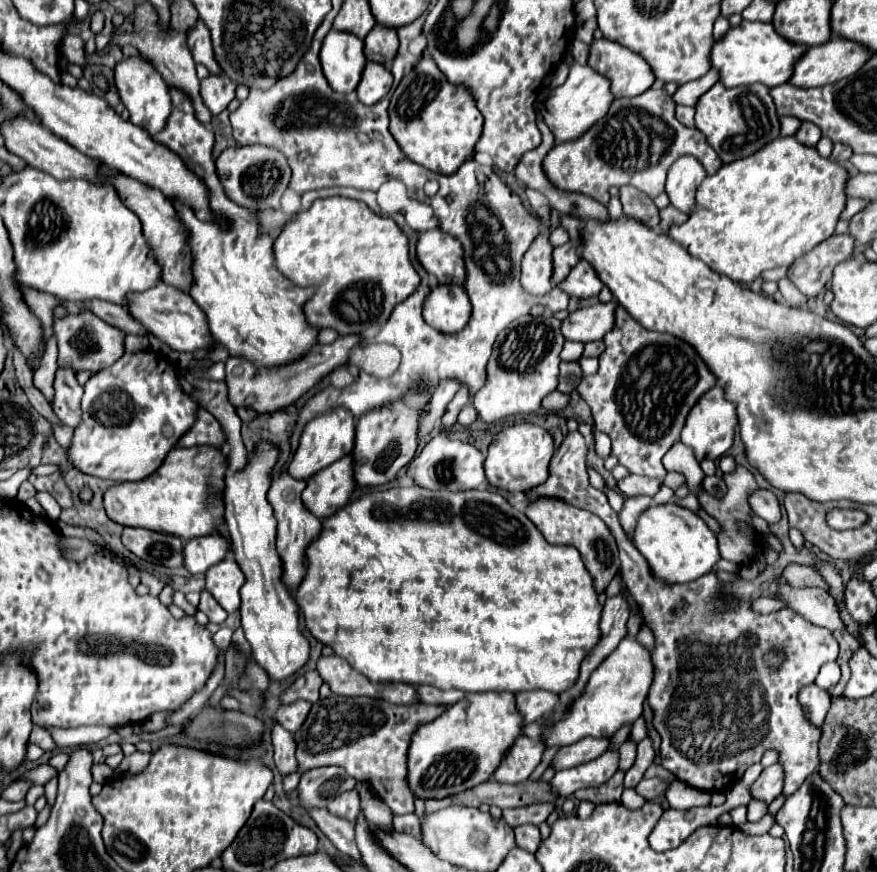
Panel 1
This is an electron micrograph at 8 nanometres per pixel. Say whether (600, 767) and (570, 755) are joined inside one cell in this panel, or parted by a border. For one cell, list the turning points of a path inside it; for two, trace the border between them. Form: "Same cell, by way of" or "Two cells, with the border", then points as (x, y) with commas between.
Two cells, with the border (556, 770), (574, 768), (575, 766), (592, 762), (596, 757), (611, 749)

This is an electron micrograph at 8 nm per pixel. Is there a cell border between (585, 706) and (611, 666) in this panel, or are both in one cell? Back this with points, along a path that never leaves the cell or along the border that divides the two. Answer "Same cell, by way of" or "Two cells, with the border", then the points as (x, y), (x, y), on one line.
Same cell, by way of (609, 687)

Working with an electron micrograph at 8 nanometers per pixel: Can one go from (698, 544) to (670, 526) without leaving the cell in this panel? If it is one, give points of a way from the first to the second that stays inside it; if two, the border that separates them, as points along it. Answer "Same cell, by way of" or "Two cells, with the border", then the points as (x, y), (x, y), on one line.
Same cell, by way of (682, 531)

